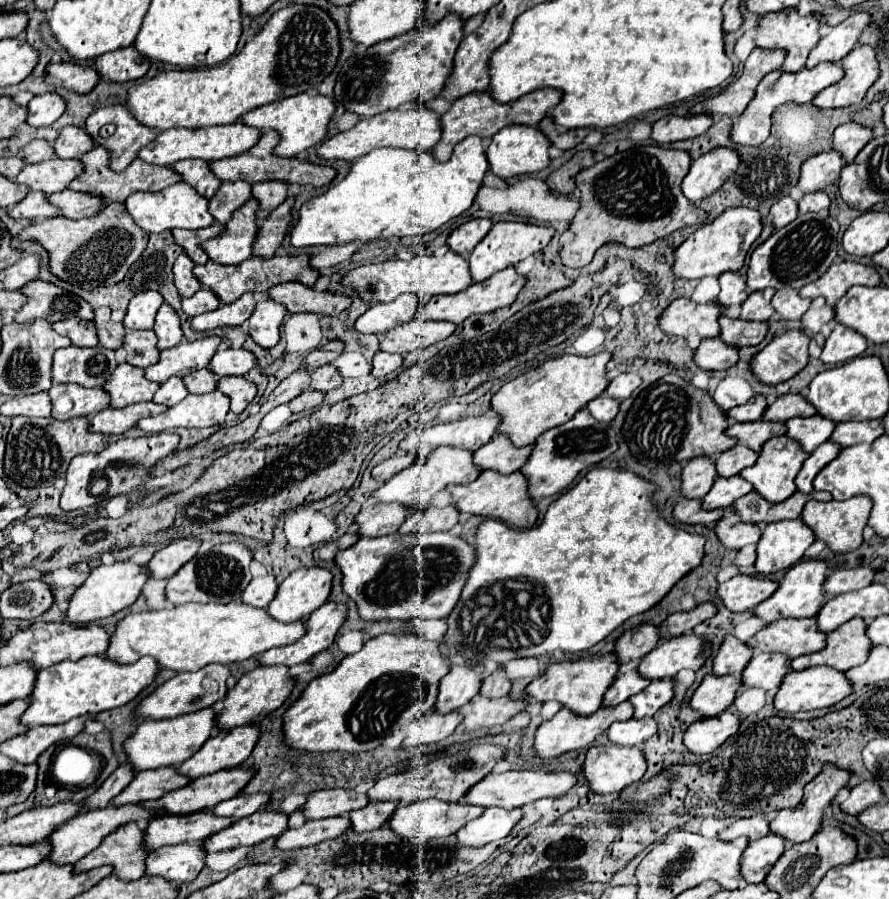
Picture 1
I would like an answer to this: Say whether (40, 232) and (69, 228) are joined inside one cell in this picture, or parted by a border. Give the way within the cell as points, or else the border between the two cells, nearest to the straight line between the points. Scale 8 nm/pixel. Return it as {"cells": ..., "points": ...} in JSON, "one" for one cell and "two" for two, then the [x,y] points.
{"cells":"one","points":[[55,233]]}

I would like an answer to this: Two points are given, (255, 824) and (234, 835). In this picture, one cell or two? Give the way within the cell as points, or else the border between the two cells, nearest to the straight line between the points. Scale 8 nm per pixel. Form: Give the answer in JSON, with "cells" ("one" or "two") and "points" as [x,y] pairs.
{"cells":"one","points":[[245,830]]}

